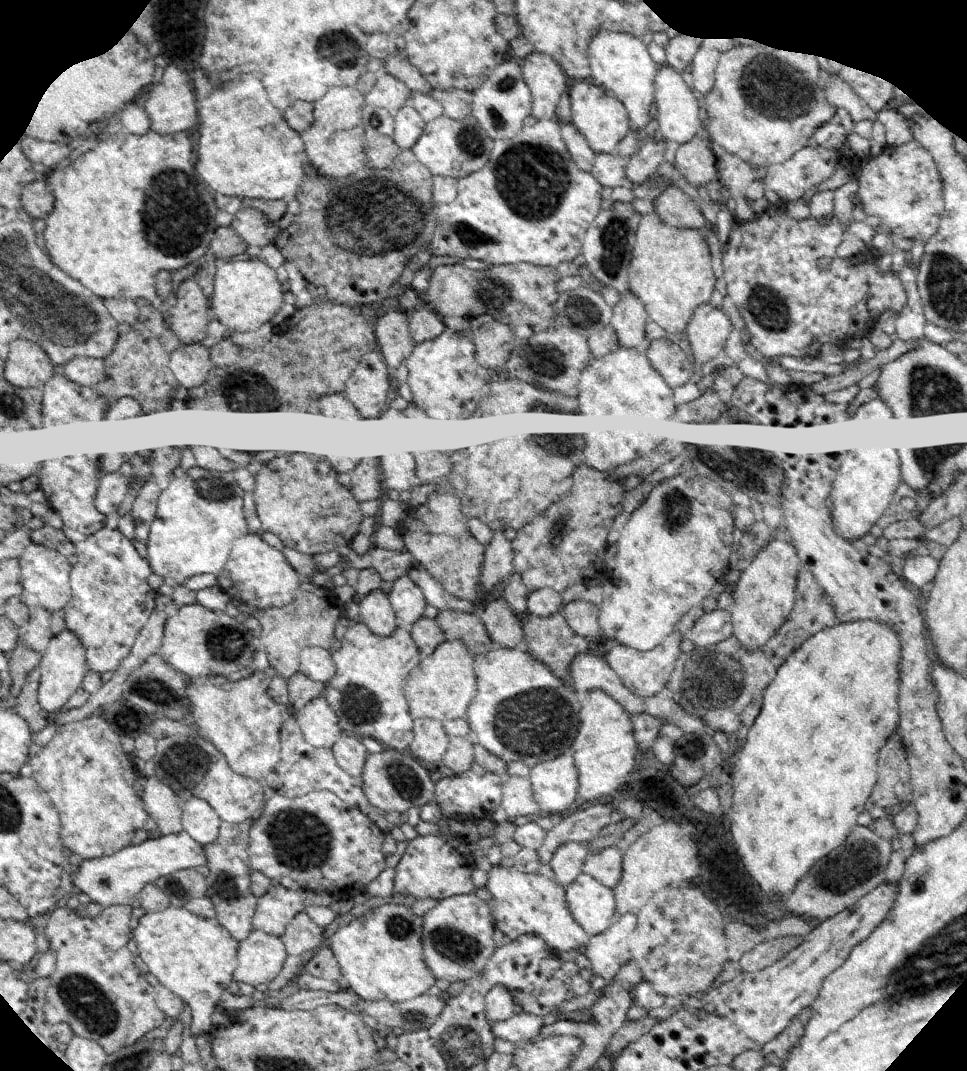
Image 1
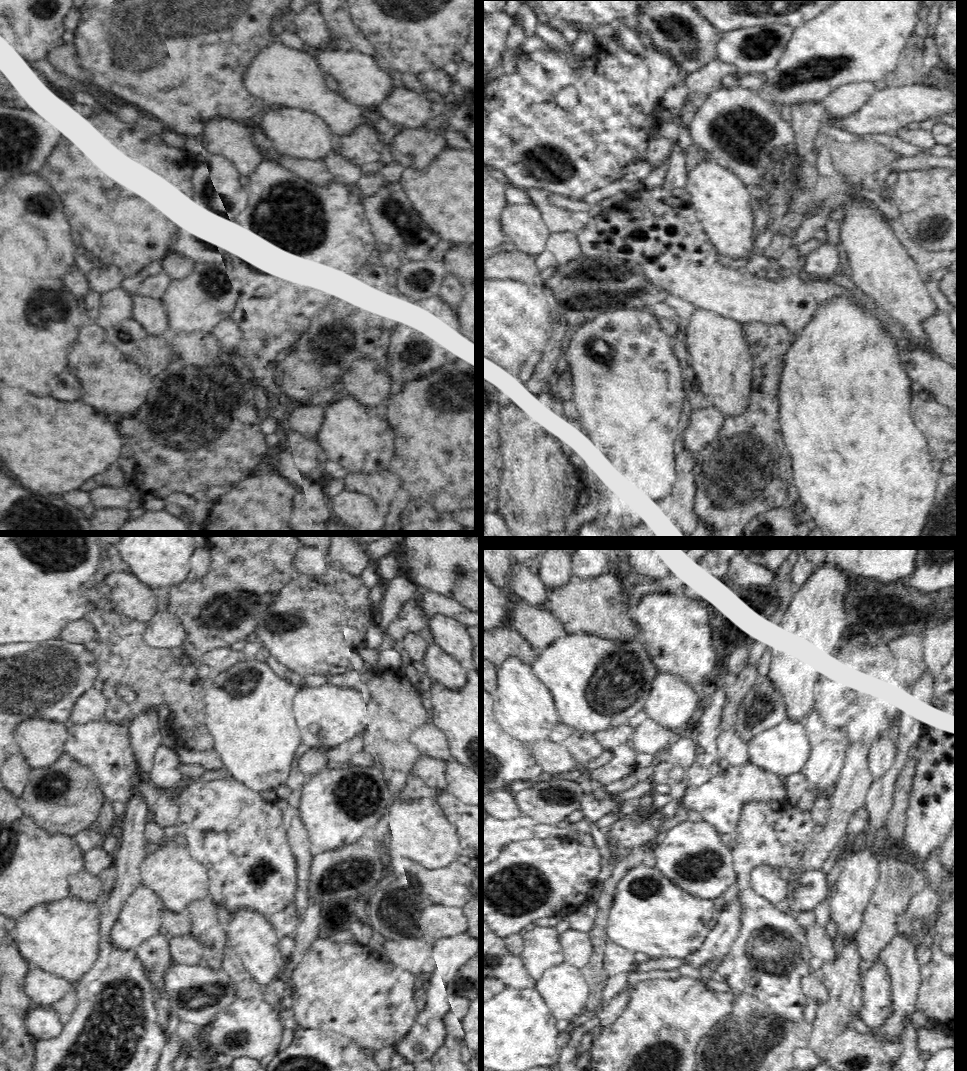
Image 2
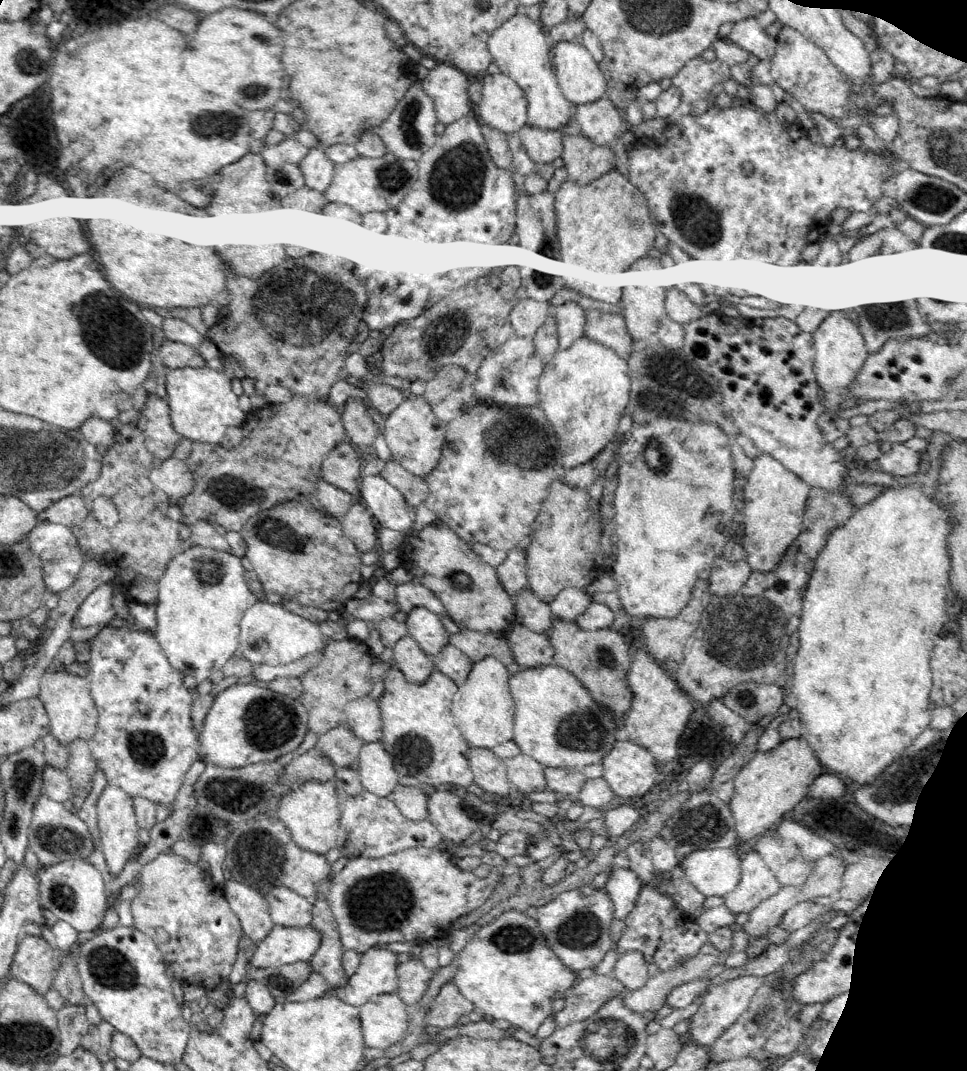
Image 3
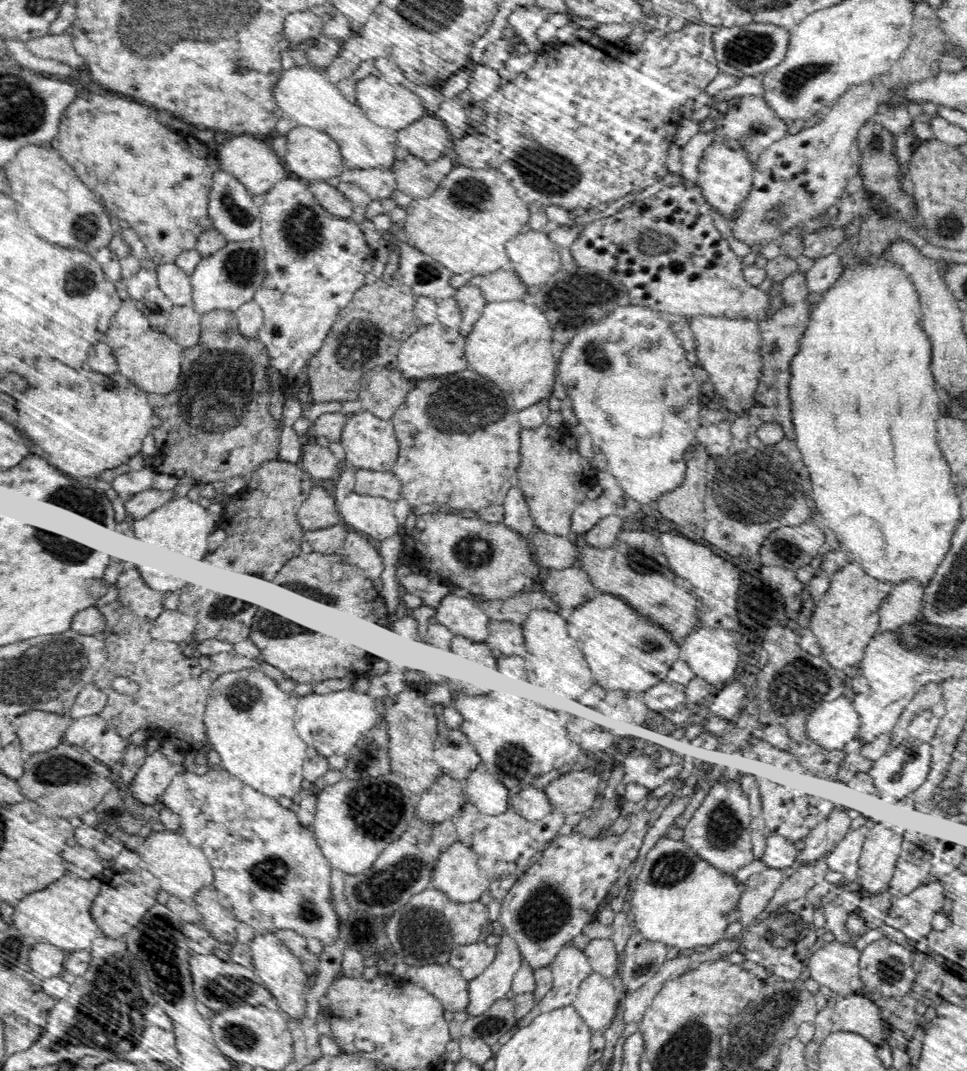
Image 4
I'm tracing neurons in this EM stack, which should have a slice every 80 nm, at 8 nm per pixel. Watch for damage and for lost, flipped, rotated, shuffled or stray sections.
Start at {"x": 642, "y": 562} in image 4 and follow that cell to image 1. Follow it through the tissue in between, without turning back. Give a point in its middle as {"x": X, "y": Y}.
{"x": 550, "y": 639}

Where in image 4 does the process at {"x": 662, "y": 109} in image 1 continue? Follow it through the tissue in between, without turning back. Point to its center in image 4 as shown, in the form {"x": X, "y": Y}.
{"x": 389, "y": 105}

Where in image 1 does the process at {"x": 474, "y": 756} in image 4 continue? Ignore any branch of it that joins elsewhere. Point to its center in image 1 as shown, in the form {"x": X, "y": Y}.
{"x": 316, "y": 663}

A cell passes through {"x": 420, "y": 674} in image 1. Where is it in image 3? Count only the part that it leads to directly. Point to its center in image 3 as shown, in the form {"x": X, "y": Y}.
{"x": 483, "y": 709}

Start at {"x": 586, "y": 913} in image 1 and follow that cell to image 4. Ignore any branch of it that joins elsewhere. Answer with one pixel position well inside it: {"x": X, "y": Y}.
{"x": 833, "y": 725}

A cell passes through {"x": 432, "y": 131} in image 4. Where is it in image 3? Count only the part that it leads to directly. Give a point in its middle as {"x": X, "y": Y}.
{"x": 601, "y": 120}

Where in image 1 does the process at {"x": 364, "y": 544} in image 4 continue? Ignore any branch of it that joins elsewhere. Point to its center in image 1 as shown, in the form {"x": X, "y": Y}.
{"x": 365, "y": 485}

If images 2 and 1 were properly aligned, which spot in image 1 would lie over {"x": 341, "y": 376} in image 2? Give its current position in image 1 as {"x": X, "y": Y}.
{"x": 480, "y": 326}

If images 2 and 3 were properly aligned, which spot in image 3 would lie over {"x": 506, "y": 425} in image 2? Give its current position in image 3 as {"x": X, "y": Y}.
{"x": 552, "y": 483}

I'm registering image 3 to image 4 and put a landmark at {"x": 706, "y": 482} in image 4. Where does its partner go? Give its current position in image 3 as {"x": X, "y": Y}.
{"x": 704, "y": 615}

